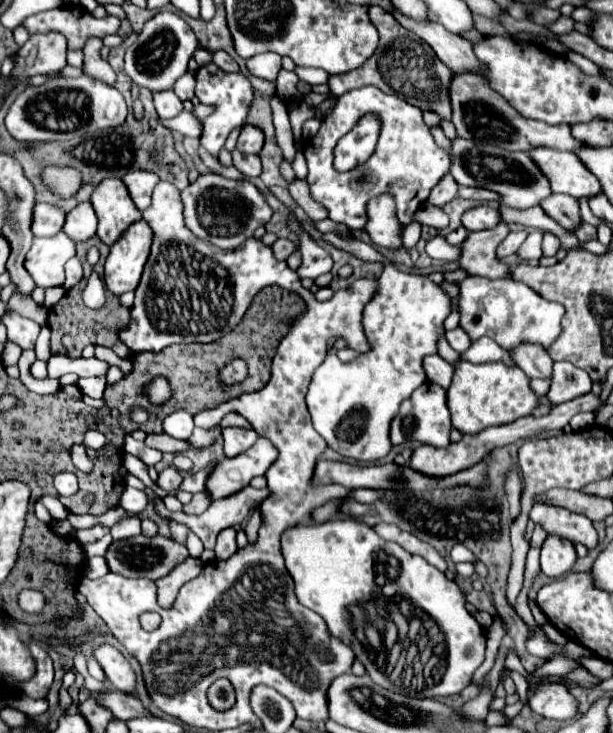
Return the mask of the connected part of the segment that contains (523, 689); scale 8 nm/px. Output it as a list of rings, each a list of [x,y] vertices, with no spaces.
[[[509,670],[509,672],[510,672],[510,677],[513,679],[515,683],[516,691],[519,694],[520,700],[525,700],[529,684],[518,672],[513,671],[513,670]]]

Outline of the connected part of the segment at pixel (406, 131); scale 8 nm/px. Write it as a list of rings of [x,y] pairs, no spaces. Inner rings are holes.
[[[371,85],[341,95],[333,111],[323,117],[317,135],[305,141],[303,153],[309,165],[307,179],[313,199],[317,199],[329,211],[331,221],[343,223],[349,229],[365,227],[367,199],[381,193],[391,193],[395,197],[397,215],[403,225],[413,223],[415,211],[427,201],[431,189],[449,173],[451,167],[451,159],[447,159],[447,153],[433,141],[429,127],[423,121],[421,109],[411,107],[409,103],[403,103],[403,99],[395,99],[395,95],[387,95]],[[365,113],[379,115],[381,129],[377,147],[365,163],[357,165],[351,171],[339,173],[333,167],[333,149],[339,139],[349,133],[349,127],[355,127]]]

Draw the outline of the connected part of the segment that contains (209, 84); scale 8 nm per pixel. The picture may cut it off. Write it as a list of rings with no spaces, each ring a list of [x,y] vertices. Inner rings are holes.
[[[209,63],[209,65],[203,65],[199,67],[199,71],[195,73],[195,79],[197,79],[197,85],[195,85],[195,97],[199,99],[199,103],[203,105],[213,105],[213,113],[203,121],[203,135],[201,135],[201,145],[211,153],[211,155],[217,155],[229,133],[235,129],[235,127],[241,127],[241,123],[245,123],[245,117],[249,113],[249,107],[251,107],[251,101],[253,101],[253,87],[251,87],[251,81],[243,75],[243,73],[225,73],[221,71],[215,63]]]

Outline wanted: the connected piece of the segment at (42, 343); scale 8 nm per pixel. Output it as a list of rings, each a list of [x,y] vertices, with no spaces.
[[[43,327],[39,337],[37,337],[37,343],[35,343],[35,355],[37,359],[41,361],[47,361],[51,357],[51,347],[49,347],[49,327]]]

